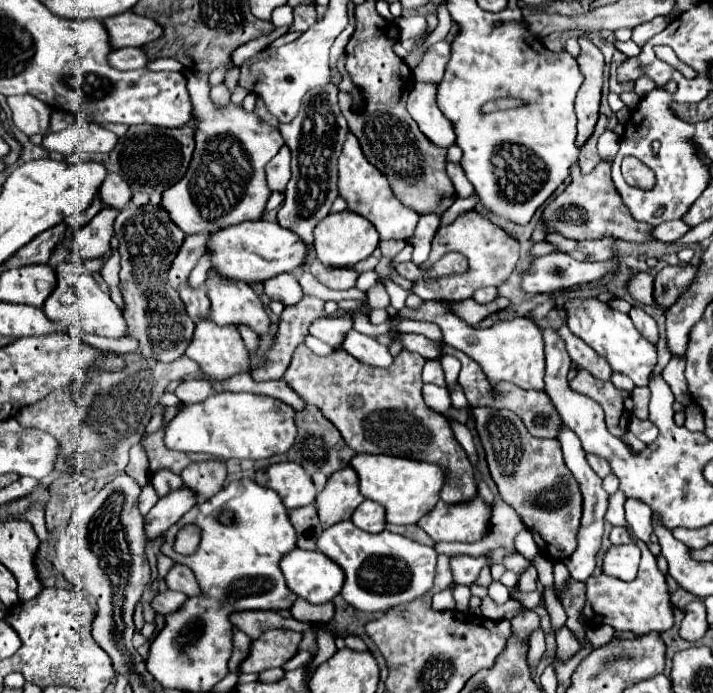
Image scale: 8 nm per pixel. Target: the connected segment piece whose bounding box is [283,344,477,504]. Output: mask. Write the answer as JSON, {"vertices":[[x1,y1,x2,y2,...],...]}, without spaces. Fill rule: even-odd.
{"vertices":[[305,344,297,346,283,380,321,414,335,424,345,444,355,452,391,454,413,460,437,462,445,470,441,500,447,504,469,502,477,496,475,470,453,436,449,422,435,410,427,408,421,396,421,366,425,358,403,350,389,370,361,366,345,350,327,356,313,354],[371,404,371,406,365,406]]}

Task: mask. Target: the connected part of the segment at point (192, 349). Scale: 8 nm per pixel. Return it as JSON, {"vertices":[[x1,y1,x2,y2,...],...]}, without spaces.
{"vertices":[[199,318,195,322,195,332,193,332,193,340,185,352,191,360,195,360,201,370,205,374,209,374,211,378,229,378,233,374,239,372,249,372,249,356,247,356,247,348,243,344,243,338,239,336,237,326,229,324,229,326,217,326,211,318]]}

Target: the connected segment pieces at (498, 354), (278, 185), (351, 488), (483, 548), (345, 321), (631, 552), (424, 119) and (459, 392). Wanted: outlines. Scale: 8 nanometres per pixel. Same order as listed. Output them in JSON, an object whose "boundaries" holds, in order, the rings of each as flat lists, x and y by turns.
{"boundaries":[[[431,300,431,302,423,302,419,308,403,308,399,310,393,318,391,324,393,328,389,330,389,336,393,338,393,342,389,344,389,352,393,356,397,356,403,350,403,344,399,340,401,332,395,328,401,320,409,318,409,320,419,320,419,322,433,322,441,328,443,332,443,342,447,342,449,346,465,352,469,358,473,358,477,364,481,364,485,376,489,378,491,384,499,382,499,380,507,380,517,384,519,388,533,388,533,390,543,390,543,376,545,376,545,354,543,354,543,338,541,338,541,330,537,328,535,322,531,322,529,318,513,318,507,322,497,322,491,328,473,328,469,326,465,320,461,320,453,310,451,310,453,302,443,302,443,300]],[[283,146,279,150,279,154,269,162,269,166,267,166,267,186,273,192,285,192,285,186,287,186,287,182,291,178,289,160,291,160,289,148]],[[345,466,337,470,323,492,317,496,317,510,319,510,319,520,323,528,333,526,335,522,349,520,355,508,363,502,365,498,359,494,359,478,357,472,351,466]],[[497,500,493,508,493,515,491,518,491,534,485,540,479,540,475,544,435,544,437,554,469,554,469,556,483,556,489,550,495,548,513,548,515,550,515,536,525,530,525,524,521,522,521,518,517,516,517,512,505,504,503,500]],[[359,306,357,310,345,312,337,318,317,318,311,326,309,326,309,334,327,342,329,346,337,348,341,346,341,342,345,340,347,332,353,328,353,312,361,312,361,314,369,314,371,306]],[[635,544,611,546,603,560,603,572,621,580,633,580,637,576,641,550]],[[417,82,409,92,407,110,413,120,419,124,421,132,437,146,447,148,455,142,451,122,437,108,437,84,433,82]],[[458,382,450,392,450,399,453,407,470,410,469,403,467,402,463,389]]]}

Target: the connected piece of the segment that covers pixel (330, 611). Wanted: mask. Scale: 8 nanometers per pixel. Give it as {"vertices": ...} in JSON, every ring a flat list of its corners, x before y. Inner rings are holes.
{"vertices":[[297,598,297,602,291,608,291,614,293,614,293,618,297,618,301,622,327,624,335,614,335,606,333,606,333,602,311,604,311,602,305,602,303,598]]}

